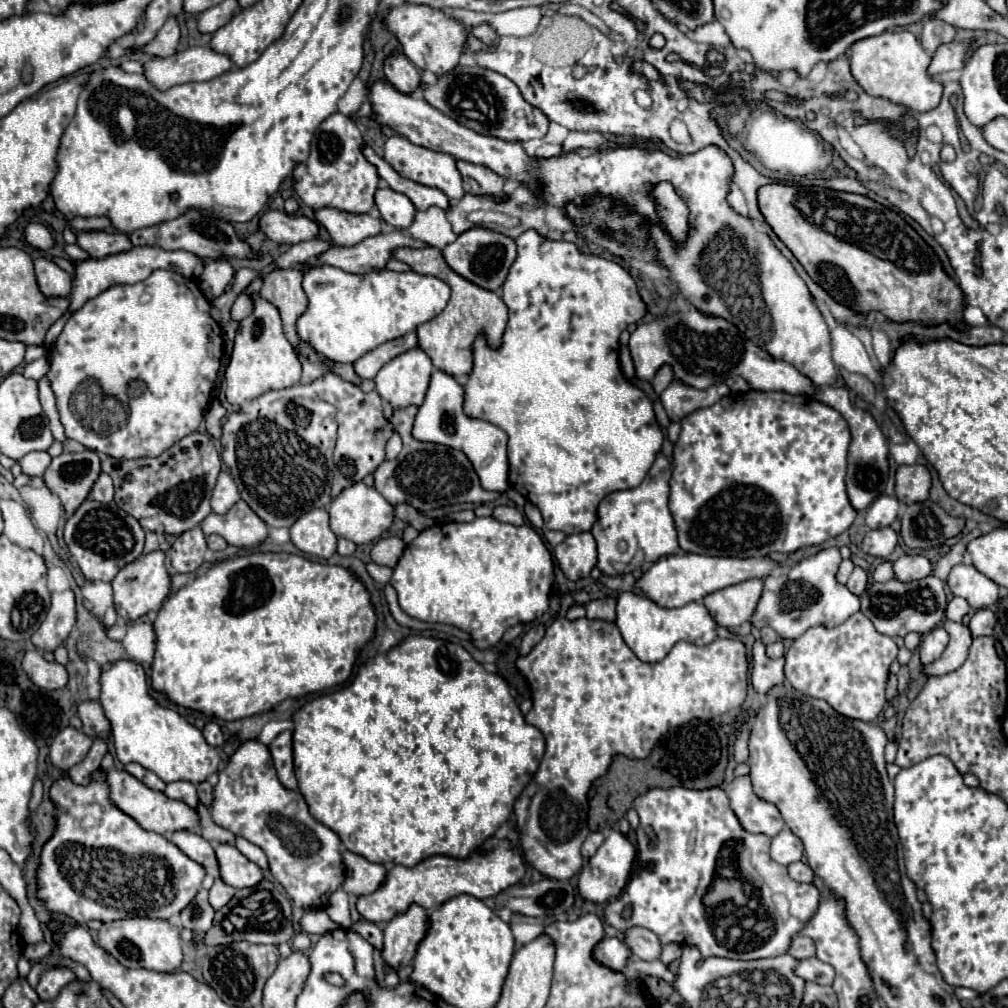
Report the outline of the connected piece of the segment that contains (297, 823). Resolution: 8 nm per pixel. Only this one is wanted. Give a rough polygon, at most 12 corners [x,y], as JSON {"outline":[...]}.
{"outline":[[242,743],[218,773],[214,823],[266,853],[294,907],[344,883],[340,839]]}

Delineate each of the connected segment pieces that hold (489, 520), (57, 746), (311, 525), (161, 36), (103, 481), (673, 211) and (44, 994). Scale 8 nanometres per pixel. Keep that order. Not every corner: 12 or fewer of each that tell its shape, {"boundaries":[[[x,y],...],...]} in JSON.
{"boundaries":[[[444,523],[390,585],[418,621],[478,649],[550,607],[532,525]],[[66,727],[50,745],[54,767],[68,771],[86,757],[92,737]],[[312,509],[290,527],[292,543],[330,559],[338,537],[326,509]],[[168,17],[144,53],[168,57],[180,43],[178,21]],[[100,473],[90,497],[100,503],[114,501],[108,473]],[[670,183],[656,185],[658,217],[676,241],[688,237],[688,207]],[[52,965],[40,979],[36,993],[42,1001],[56,999],[74,981],[68,967]]]}

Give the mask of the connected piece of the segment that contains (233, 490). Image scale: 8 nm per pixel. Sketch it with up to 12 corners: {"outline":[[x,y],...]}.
{"outline":[[220,473],[212,493],[212,511],[224,515],[238,499],[238,487]]}

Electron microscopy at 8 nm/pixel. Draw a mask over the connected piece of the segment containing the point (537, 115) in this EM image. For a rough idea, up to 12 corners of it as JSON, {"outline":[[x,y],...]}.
{"outline":[[458,67],[422,91],[480,135],[542,139],[550,119],[516,83]]}

